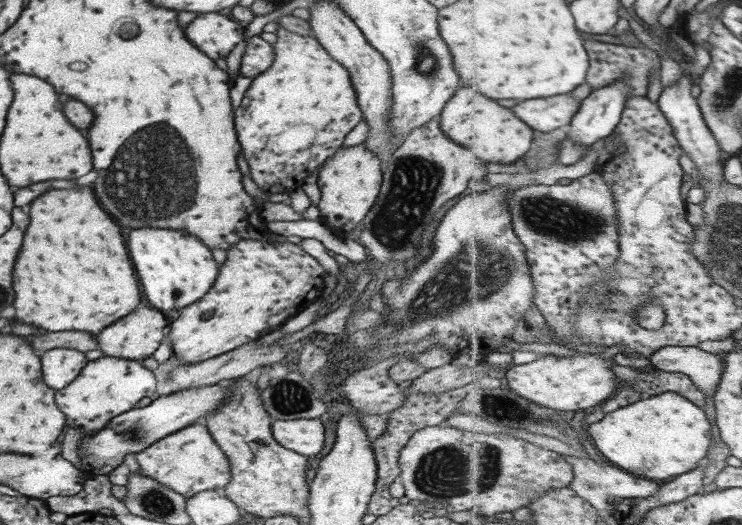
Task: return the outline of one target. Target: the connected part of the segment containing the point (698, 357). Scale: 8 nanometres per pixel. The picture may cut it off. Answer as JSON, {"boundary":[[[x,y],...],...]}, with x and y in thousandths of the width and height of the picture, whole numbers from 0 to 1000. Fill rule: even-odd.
{"boundary":[[[896,659],[875,682],[884,703],[925,712],[950,752],[961,756],[977,709],[977,684],[937,659]]]}

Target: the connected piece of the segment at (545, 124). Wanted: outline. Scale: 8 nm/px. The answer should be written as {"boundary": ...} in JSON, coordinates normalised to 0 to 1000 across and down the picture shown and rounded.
{"boundary":[[[765,177],[751,187],[726,187],[710,190],[691,206],[699,225],[708,225],[713,240],[729,251],[764,244],[771,236],[778,215],[783,213],[783,194],[770,185]]]}

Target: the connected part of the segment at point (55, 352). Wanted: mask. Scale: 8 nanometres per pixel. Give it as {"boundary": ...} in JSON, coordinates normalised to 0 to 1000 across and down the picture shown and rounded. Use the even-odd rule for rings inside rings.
{"boundary":[[[77,661],[55,674],[58,728],[73,745],[90,735],[117,690],[115,672],[101,665]]]}

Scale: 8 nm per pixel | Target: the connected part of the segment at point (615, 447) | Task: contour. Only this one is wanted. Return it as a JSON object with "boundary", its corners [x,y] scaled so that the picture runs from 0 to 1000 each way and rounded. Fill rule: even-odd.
{"boundary":[[[891,749],[842,773],[790,813],[799,850],[823,884],[860,909],[904,914],[942,890],[960,853],[958,802],[949,777],[915,749]]]}

